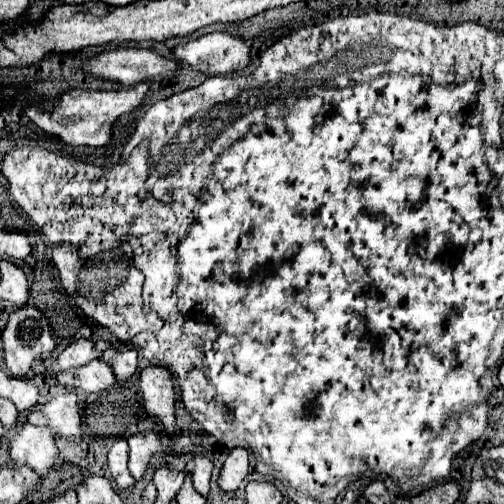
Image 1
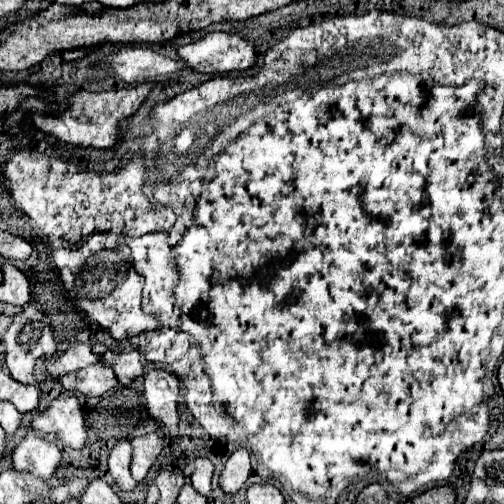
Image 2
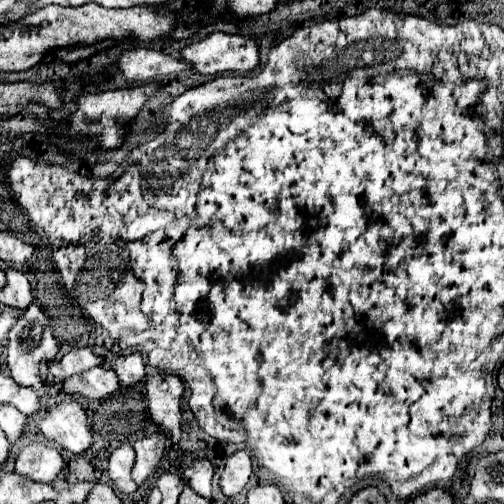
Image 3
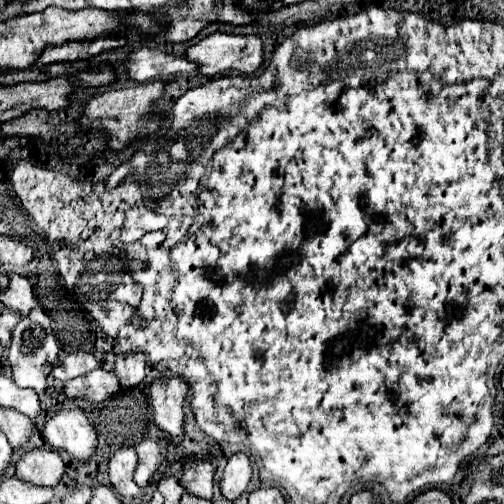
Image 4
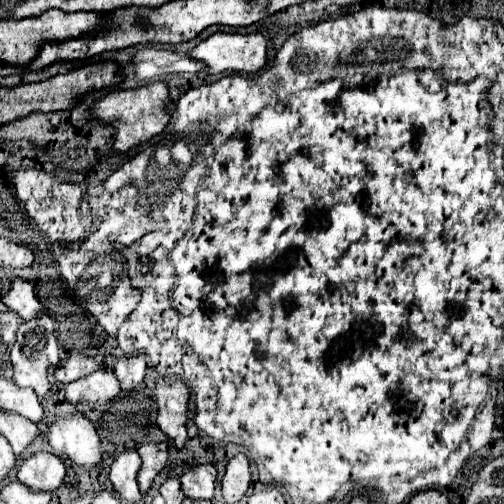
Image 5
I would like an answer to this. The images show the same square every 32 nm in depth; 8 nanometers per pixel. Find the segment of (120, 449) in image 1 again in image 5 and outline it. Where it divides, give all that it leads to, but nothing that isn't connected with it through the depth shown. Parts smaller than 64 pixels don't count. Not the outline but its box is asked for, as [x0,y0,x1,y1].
[110,450,142,502]

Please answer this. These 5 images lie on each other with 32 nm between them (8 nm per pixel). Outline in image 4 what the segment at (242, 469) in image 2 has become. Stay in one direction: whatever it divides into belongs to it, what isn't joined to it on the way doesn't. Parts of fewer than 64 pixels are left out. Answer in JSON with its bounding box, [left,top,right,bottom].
[220,452,252,500]

